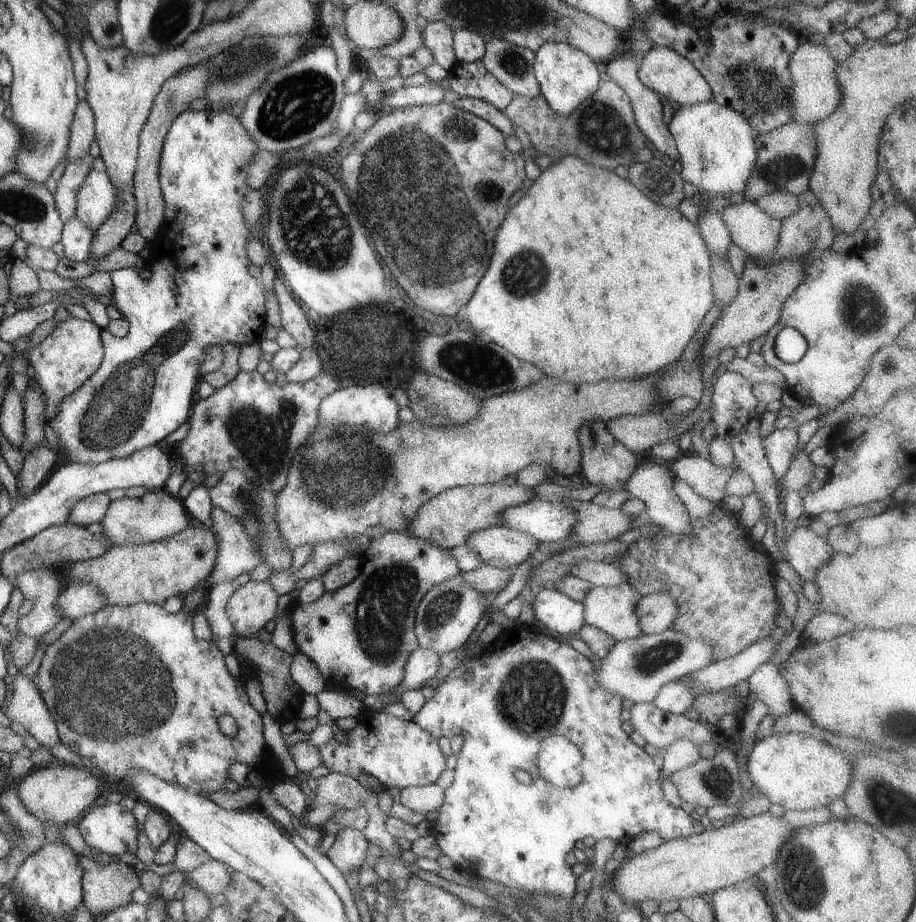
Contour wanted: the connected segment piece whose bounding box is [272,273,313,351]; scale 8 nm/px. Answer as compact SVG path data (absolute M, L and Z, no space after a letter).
M276 274L272 290L275 292L279 305L281 323L279 329L285 330L293 338L300 351L309 349L309 346L313 344L311 326L307 324L307 318L297 304L298 299L291 294L291 289L286 285L285 278L281 278L281 274Z

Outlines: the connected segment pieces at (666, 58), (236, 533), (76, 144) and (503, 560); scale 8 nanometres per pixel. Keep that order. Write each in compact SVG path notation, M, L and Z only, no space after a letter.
M653 46L639 62L640 66L638 67L636 78L641 82L641 85L659 98L667 99L670 104L681 107L712 101L709 86L701 77L701 74L685 58L672 52L669 48Z
M213 507L210 511L210 520L212 526L208 530L215 535L218 546L213 569L204 582L206 588L224 581L233 581L241 573L247 573L262 562L254 546L254 541L249 539L243 528L227 512Z
M85 100L78 101L74 118L69 128L69 142L65 148L65 161L81 158L88 153L89 144L94 140L94 115Z
M499 524L469 533L465 545L484 564L498 569L515 568L538 548L530 535Z

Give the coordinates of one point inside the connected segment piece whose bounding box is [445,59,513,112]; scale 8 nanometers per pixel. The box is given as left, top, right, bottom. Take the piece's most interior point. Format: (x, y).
(471, 80)

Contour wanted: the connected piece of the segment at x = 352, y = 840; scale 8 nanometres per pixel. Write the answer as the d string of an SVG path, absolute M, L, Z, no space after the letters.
M349 828L339 829L333 845L327 850L325 856L343 876L346 876L351 871L364 867L367 844L368 841L361 831Z

